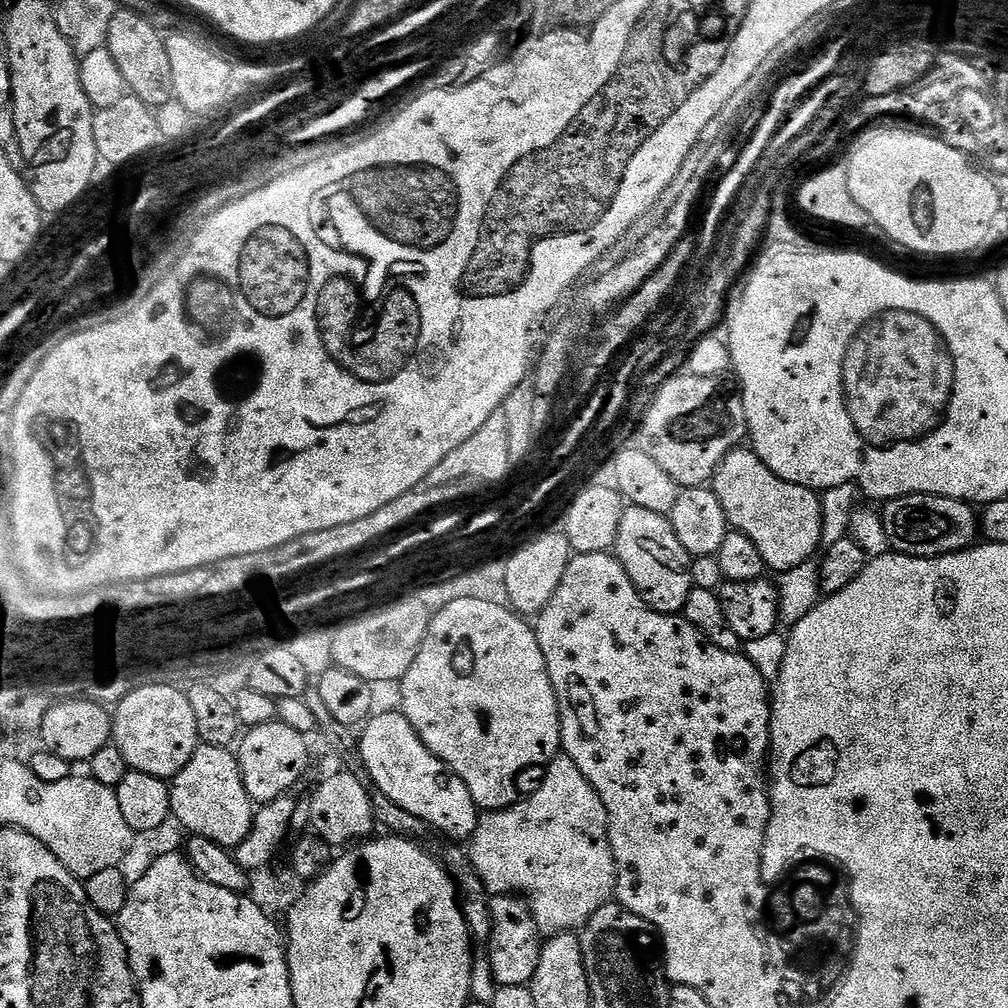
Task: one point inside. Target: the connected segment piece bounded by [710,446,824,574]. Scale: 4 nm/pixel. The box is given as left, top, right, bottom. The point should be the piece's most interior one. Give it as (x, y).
(784, 520)

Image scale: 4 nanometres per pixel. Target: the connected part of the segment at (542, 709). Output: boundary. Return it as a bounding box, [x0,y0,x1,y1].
[398,598,562,812]

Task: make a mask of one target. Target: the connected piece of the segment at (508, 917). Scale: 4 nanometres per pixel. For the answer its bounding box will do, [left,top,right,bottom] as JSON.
[488,895,542,987]

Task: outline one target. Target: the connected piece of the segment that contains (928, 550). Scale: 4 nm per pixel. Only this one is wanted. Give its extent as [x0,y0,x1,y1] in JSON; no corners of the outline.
[882,496,981,556]

